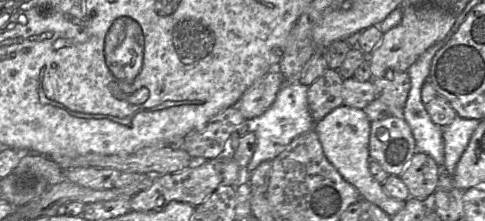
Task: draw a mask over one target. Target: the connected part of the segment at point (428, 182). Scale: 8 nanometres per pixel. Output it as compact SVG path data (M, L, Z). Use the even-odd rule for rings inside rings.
M415 152L400 178L406 185L410 197L427 204L438 188L440 167L428 154Z

